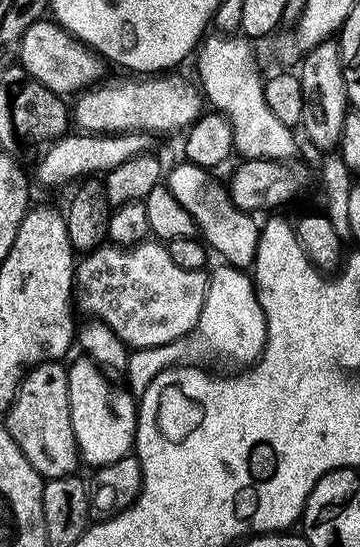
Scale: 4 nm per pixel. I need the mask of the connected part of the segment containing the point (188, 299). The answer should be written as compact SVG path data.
M160 241L133 243L130 247L101 245L87 252L74 267L74 303L85 311L85 316L101 319L129 348L161 347L183 340L196 330L202 305L206 301L208 275L204 271L178 269L170 258L167 246Z

